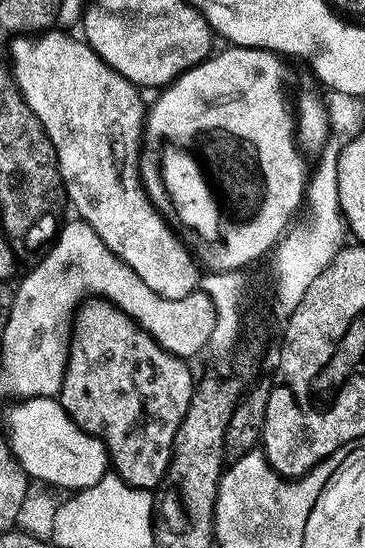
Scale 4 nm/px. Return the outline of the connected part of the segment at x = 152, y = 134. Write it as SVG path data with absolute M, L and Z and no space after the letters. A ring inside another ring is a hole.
M227 47L224 53L216 52L214 55L194 65L192 69L186 69L179 74L170 85L162 90L163 93L155 102L150 102L145 113L143 123L143 136L141 138L141 157L144 162L155 165L159 172L159 181L167 192L167 201L175 212L175 217L195 236L196 245L193 245L198 260L208 270L217 273L229 273L232 270L246 270L250 261L263 257L272 252L279 244L284 233L292 224L295 212L300 212L305 201L307 182L309 180L308 158L305 156L296 141L296 118L293 116L292 106L287 106L287 93L283 90L283 65L280 54L271 52L270 49L240 49L238 47Z

